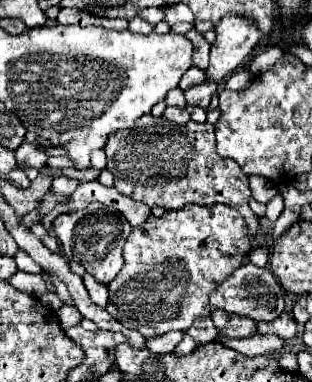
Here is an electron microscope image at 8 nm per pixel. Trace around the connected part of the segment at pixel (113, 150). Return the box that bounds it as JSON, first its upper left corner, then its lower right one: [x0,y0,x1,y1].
[105,114,261,240]

